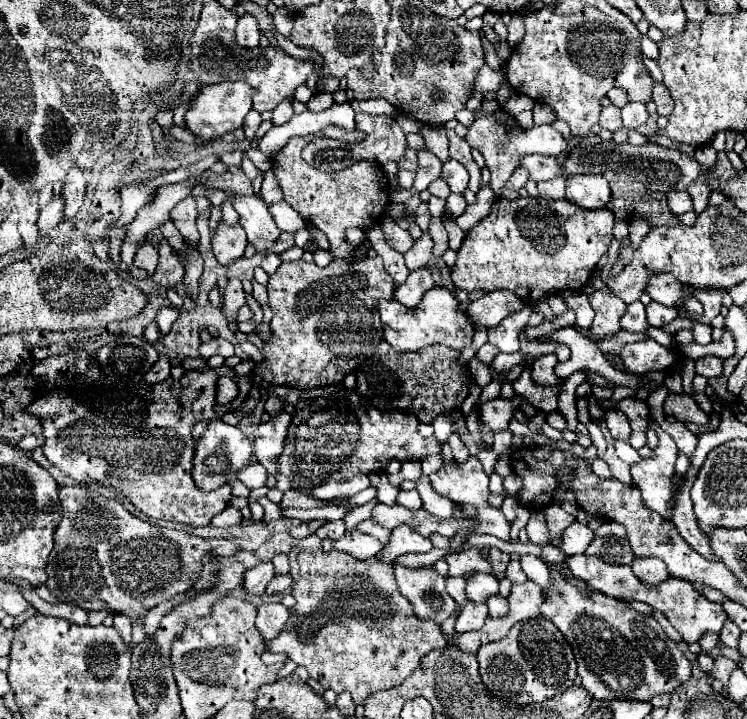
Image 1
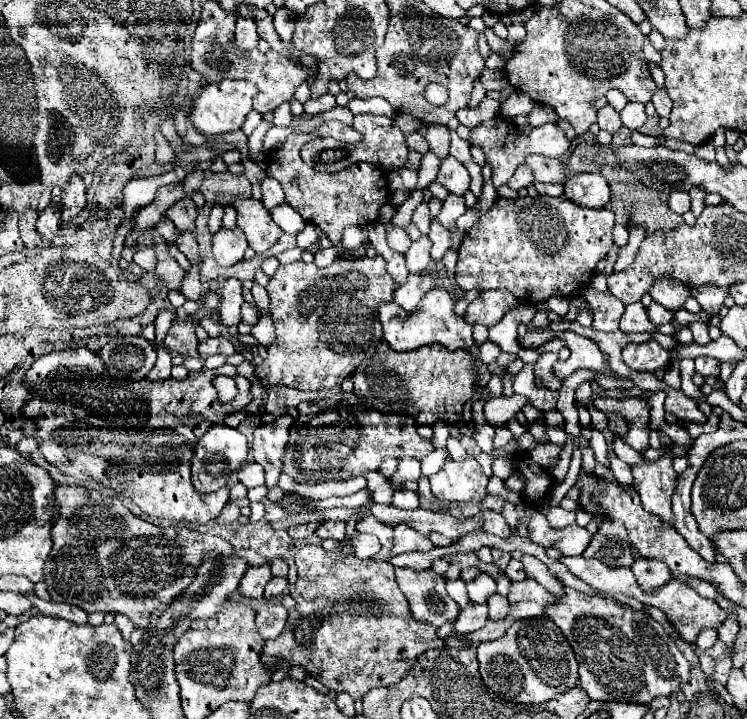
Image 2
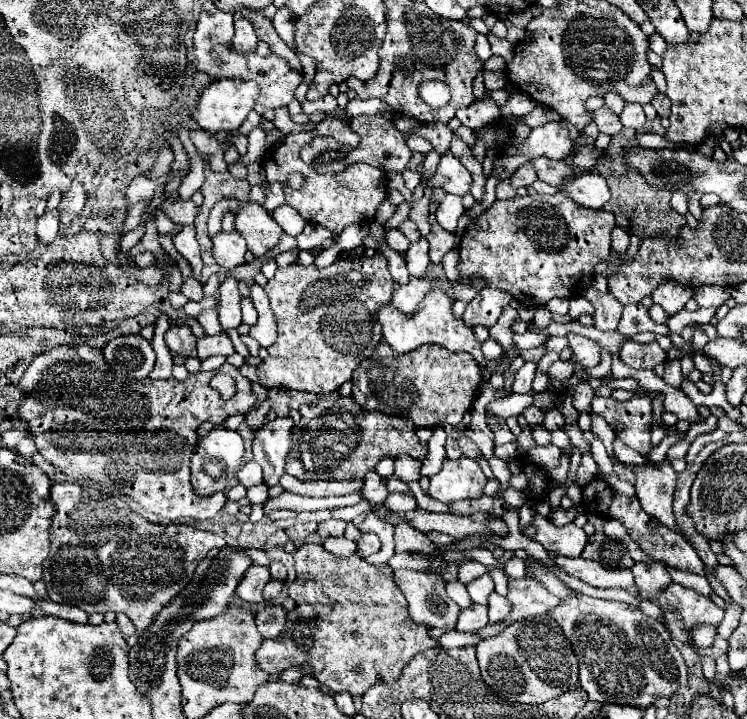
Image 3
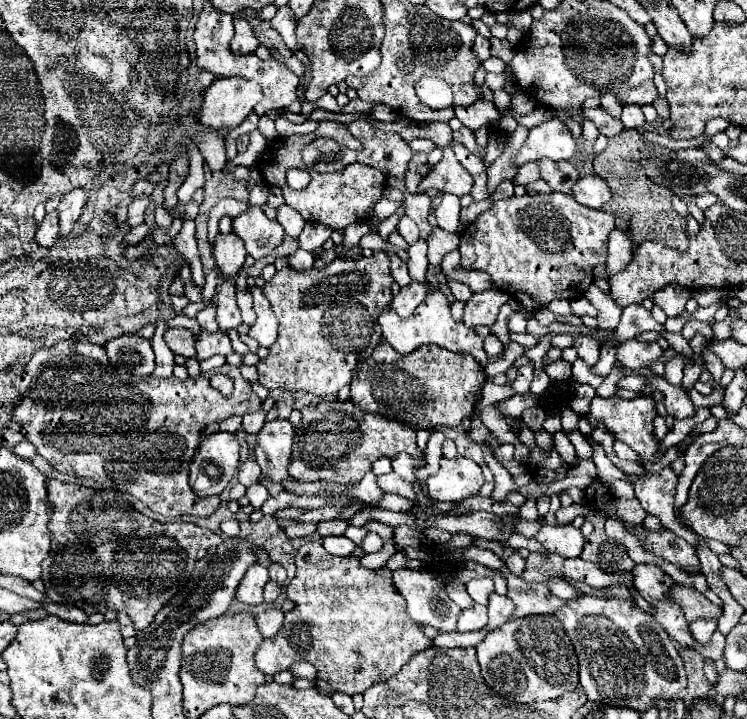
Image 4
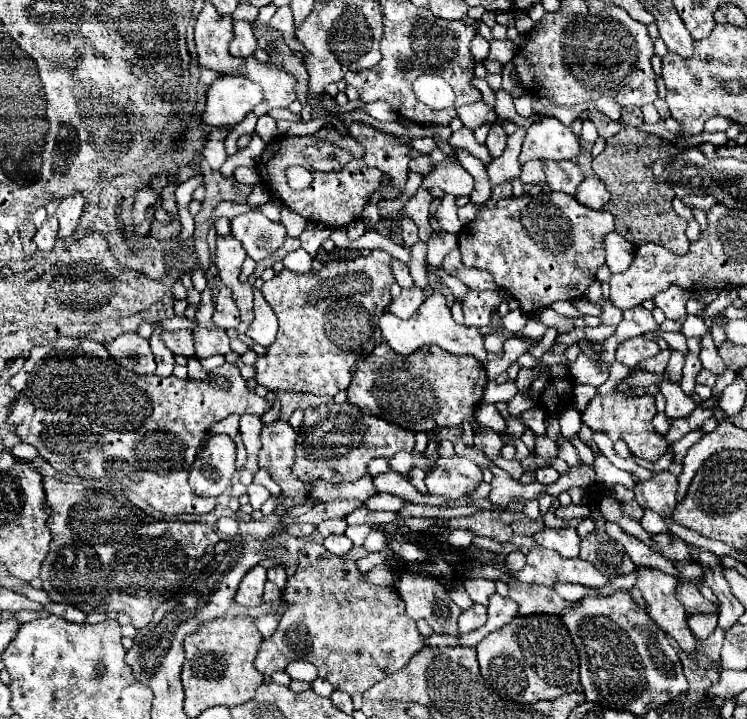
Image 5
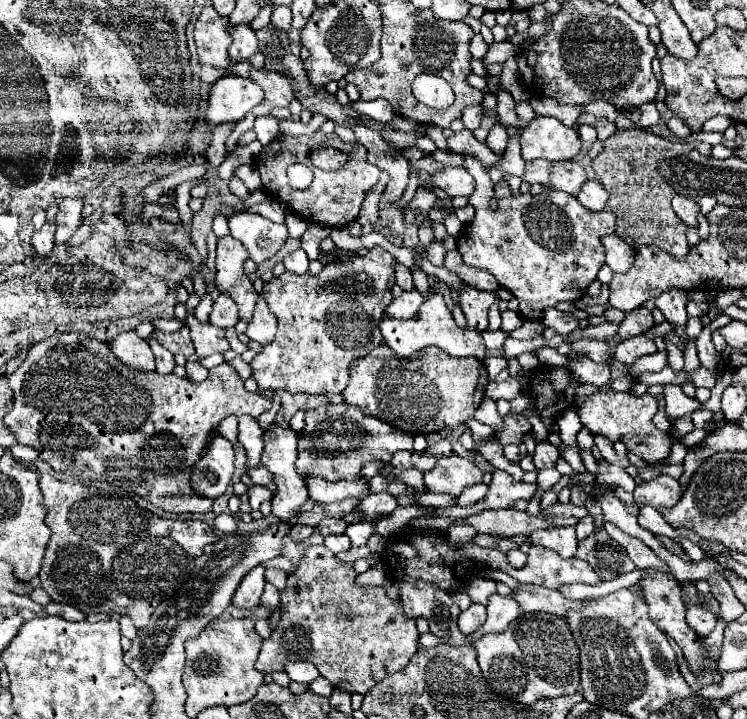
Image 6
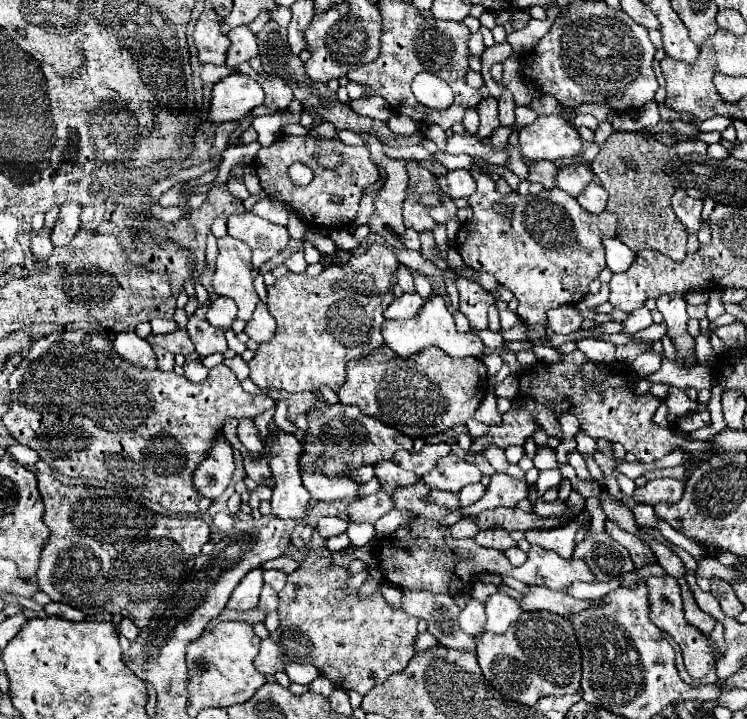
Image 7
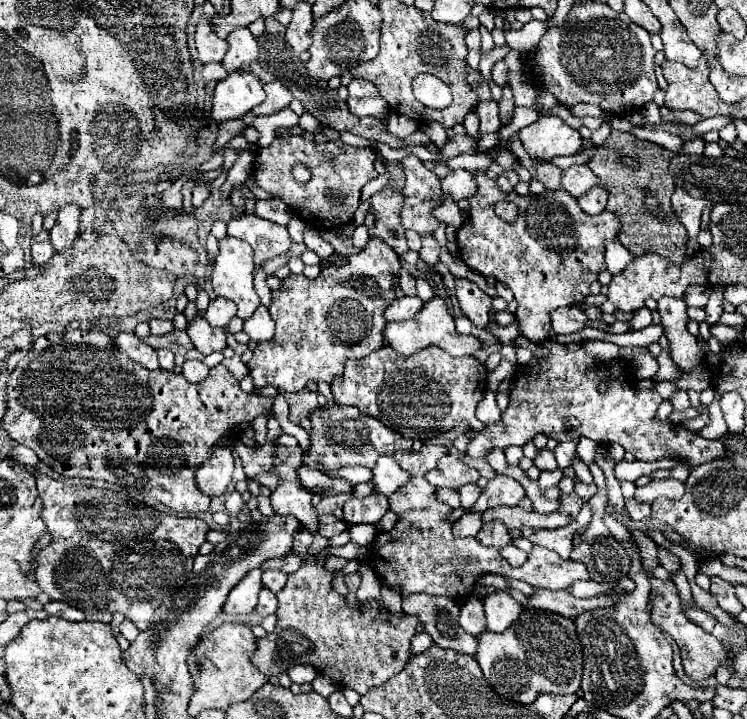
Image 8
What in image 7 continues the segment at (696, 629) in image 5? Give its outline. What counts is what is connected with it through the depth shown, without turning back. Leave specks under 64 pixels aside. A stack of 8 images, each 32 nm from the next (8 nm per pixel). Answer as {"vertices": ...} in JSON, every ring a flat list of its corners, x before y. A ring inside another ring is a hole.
{"vertices":[[679,578,677,579,677,582,681,589,681,597,683,600,684,612,686,612,686,620,688,620,692,626,696,626,698,630,702,630,704,634,710,634,712,628,714,628,714,624,716,624,716,620,714,620,710,614,702,612,702,610,698,608,698,604,694,602,694,597,691,594,692,592,690,587,687,586,688,583,685,579]]}

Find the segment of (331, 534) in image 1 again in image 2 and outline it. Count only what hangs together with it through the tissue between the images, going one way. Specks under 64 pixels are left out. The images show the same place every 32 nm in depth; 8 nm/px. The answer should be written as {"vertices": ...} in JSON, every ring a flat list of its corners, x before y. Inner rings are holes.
{"vertices":[[326,520,326,522,322,522,322,524,318,526,316,534,318,534,322,540,326,540,326,538,336,538,336,540,340,540,340,538,344,538,344,528,346,528,346,522]]}

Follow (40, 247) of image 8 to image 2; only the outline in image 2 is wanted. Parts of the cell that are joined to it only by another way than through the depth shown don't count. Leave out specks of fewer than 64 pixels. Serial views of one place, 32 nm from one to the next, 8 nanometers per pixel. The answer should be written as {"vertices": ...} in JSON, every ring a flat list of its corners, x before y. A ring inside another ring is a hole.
{"vertices":[[48,206,38,218,38,234,52,238,52,232,60,226,60,206]]}

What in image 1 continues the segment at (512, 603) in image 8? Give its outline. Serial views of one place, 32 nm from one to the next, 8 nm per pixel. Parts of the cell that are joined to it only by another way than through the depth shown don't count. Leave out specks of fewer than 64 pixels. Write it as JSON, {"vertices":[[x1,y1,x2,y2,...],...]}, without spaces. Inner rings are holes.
{"vertices":[[500,594,490,596,486,604,488,604,488,608,490,608,490,616,492,616,492,618,502,618,502,616,508,614,508,600,502,598]]}

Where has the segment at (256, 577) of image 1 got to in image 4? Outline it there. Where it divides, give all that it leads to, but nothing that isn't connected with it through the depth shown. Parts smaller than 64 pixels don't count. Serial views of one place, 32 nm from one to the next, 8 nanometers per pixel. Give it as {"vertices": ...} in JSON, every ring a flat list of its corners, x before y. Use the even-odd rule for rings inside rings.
{"vertices":[[254,564,248,568,246,576,242,578,238,592,236,592,236,600,248,604,248,606,258,606,262,604,262,588,268,582,268,570,260,564]]}

